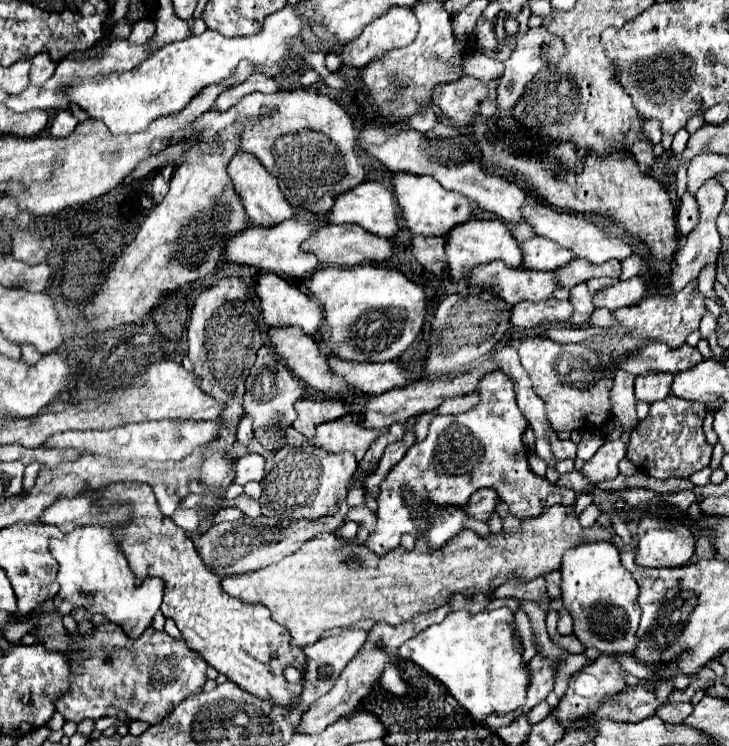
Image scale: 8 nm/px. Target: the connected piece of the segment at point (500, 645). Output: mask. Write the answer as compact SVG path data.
M506 607L482 613L450 613L442 623L430 625L414 639L406 641L396 655L396 661L380 675L380 685L388 693L406 693L406 681L400 675L400 663L412 661L424 673L438 679L458 705L474 719L490 713L508 713L520 709L526 701L528 673L522 663L522 649L512 625L514 613Z

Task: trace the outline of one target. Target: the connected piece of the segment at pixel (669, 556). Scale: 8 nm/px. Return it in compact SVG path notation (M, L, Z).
M644 513L638 521L636 563L644 567L680 567L694 555L694 533L688 525Z

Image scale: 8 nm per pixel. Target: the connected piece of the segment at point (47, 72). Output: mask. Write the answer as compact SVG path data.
M34 57L32 67L30 67L30 85L44 85L52 75L54 75L56 63L50 57Z

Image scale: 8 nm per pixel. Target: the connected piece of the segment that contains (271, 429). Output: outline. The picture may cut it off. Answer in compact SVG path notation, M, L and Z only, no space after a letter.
M262 345L256 363L252 367L252 373L248 375L246 381L244 411L252 415L254 433L266 449L278 449L284 445L286 427L290 427L292 421L296 419L294 403L302 397L302 393L304 393L304 381L300 381L300 377L296 377L292 369L288 369L288 365L280 361L280 357L276 357L270 345Z

